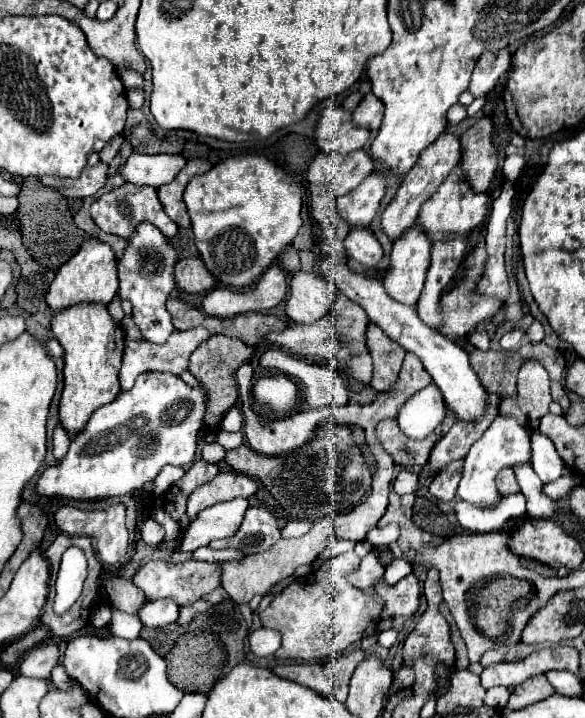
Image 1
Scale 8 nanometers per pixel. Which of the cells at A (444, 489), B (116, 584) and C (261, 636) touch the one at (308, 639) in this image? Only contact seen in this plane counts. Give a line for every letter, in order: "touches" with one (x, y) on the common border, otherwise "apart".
A: apart
B: apart
C: touches (279, 634)

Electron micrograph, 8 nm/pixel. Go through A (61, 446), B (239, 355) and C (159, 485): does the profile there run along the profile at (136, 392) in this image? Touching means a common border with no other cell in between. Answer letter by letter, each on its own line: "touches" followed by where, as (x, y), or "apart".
A: touches (66, 452)
B: touches (207, 401)
C: touches (170, 465)

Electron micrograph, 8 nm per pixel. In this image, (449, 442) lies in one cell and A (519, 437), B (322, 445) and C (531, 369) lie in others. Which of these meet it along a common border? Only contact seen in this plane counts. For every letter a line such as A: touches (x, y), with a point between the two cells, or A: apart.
A: touches (476, 441)
B: apart
C: apart

